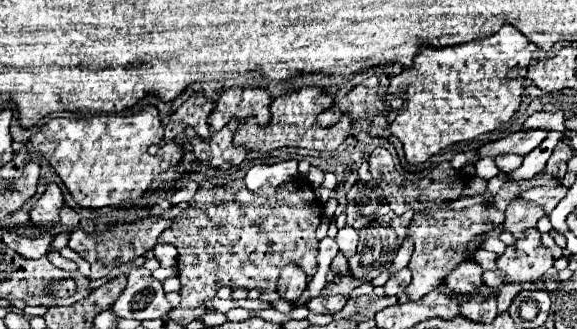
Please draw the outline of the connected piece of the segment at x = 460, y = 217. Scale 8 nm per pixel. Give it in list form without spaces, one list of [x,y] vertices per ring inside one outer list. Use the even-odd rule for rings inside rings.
[[[481,203],[475,207],[463,209],[463,211],[433,209],[433,213],[415,213],[415,217],[409,225],[409,233],[407,233],[407,237],[415,243],[415,249],[413,249],[413,255],[409,261],[413,279],[405,289],[407,297],[411,301],[417,301],[423,295],[431,293],[455,265],[469,259],[469,255],[465,253],[467,243],[473,237],[491,231],[501,221],[503,221],[503,213],[493,203]]]

